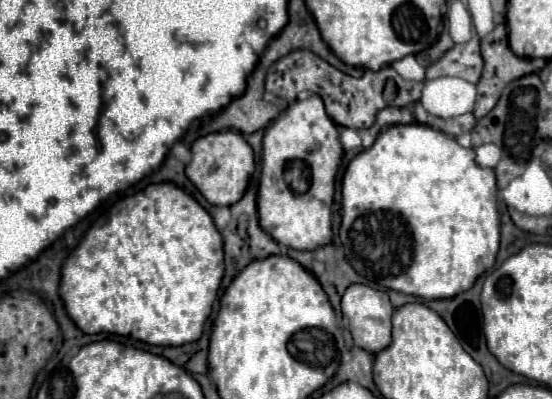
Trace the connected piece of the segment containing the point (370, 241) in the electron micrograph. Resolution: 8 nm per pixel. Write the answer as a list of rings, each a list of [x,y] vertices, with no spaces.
[[[395,124],[385,128],[375,144],[371,148],[365,148],[359,152],[347,166],[345,176],[343,176],[343,218],[341,218],[341,228],[339,228],[339,238],[345,248],[345,256],[349,264],[367,280],[389,288],[397,290],[403,294],[413,294],[421,296],[425,300],[439,300],[439,298],[453,298],[465,290],[469,290],[479,274],[489,270],[495,262],[497,250],[499,250],[499,212],[497,212],[497,184],[495,184],[495,172],[491,168],[481,168],[475,164],[475,152],[473,148],[465,148],[457,144],[455,138],[449,138],[443,132],[437,132],[431,126],[425,124]]]

